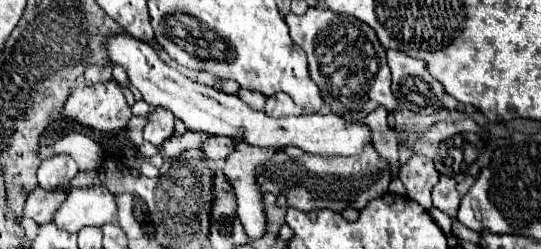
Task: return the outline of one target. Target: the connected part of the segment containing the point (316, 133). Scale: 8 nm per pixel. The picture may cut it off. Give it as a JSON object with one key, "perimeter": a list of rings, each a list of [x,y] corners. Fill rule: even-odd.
{"perimeter":[[[112,33],[106,37],[104,49],[112,65],[126,69],[130,83],[140,91],[142,99],[150,107],[166,107],[192,131],[206,131],[212,135],[226,135],[246,141],[256,147],[284,151],[286,147],[298,147],[304,153],[320,157],[348,157],[358,155],[366,145],[372,145],[372,129],[364,123],[342,121],[336,113],[304,113],[298,117],[268,117],[264,111],[250,109],[236,95],[220,93],[212,87],[200,85],[184,77],[178,69],[168,67],[156,53],[156,49],[144,41],[138,41],[126,33]]]}

